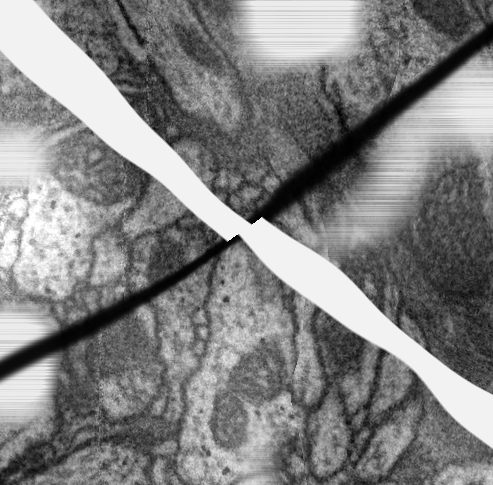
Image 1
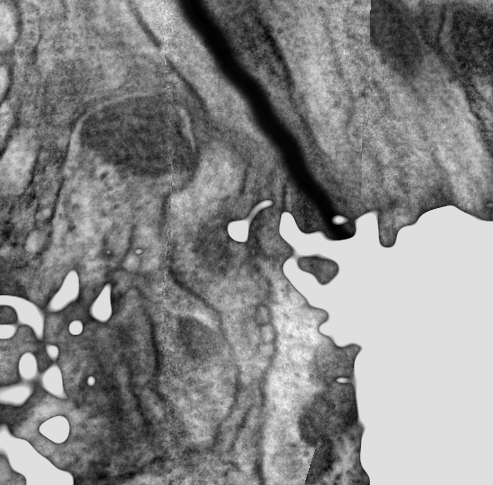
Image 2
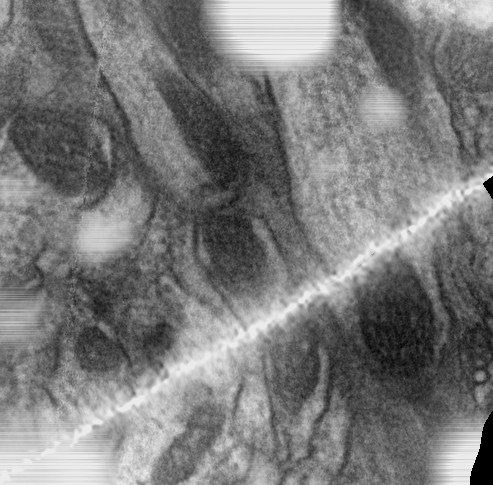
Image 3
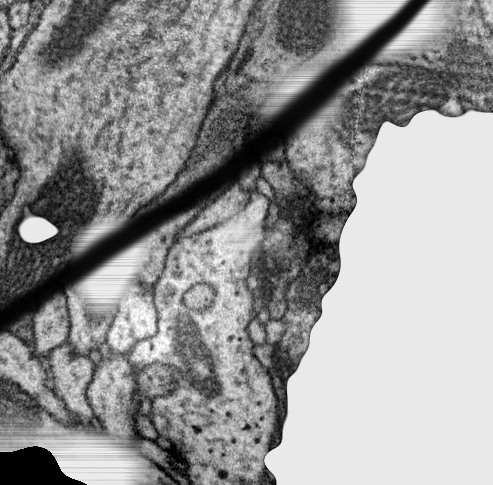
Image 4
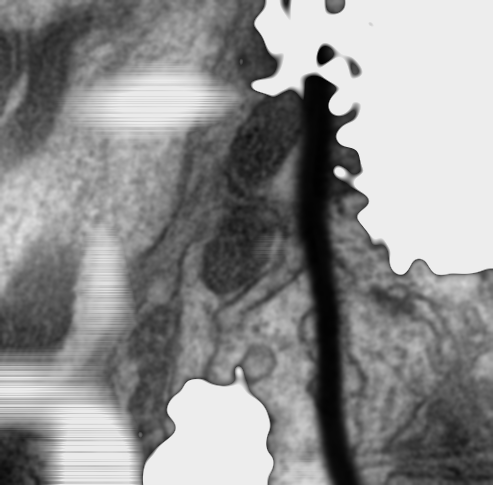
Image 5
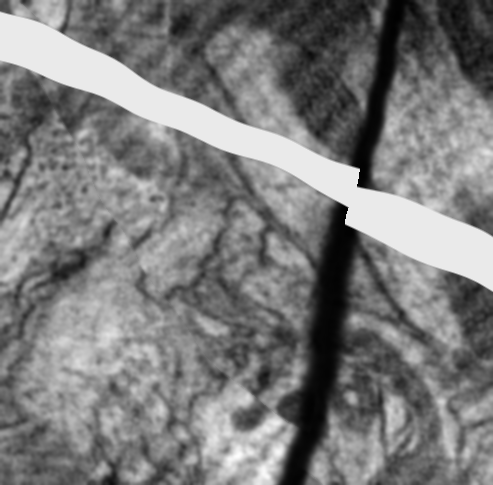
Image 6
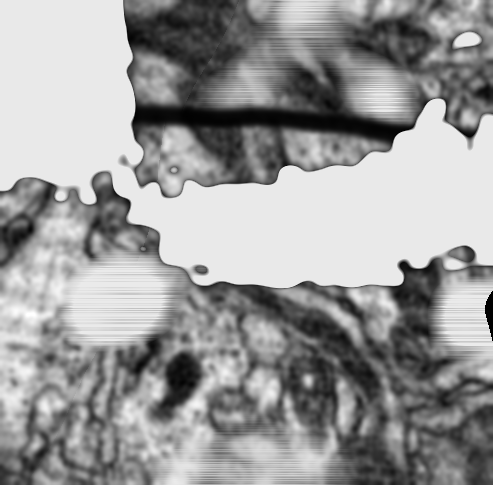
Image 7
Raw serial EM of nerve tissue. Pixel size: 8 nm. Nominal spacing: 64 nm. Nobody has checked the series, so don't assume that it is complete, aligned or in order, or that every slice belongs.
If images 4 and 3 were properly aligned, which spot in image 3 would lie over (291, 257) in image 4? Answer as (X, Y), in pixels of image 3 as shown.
(126, 328)

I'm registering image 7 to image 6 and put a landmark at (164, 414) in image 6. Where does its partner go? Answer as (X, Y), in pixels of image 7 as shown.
(83, 414)

